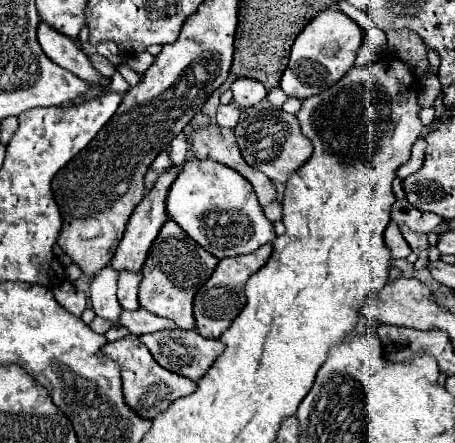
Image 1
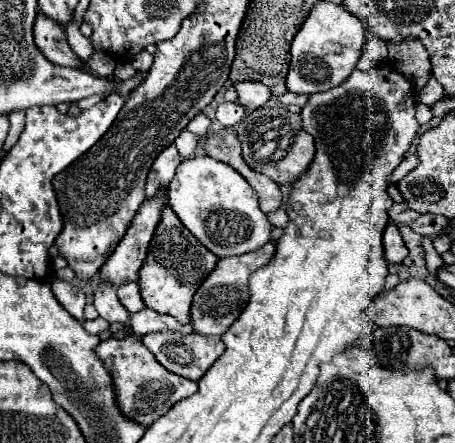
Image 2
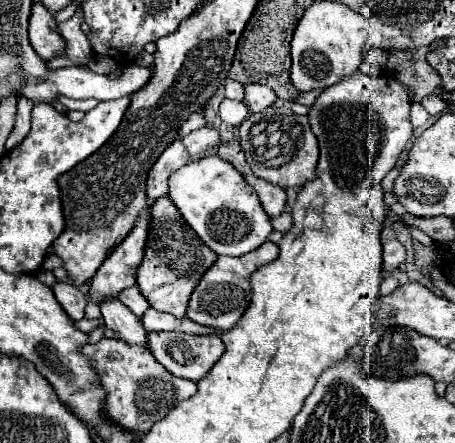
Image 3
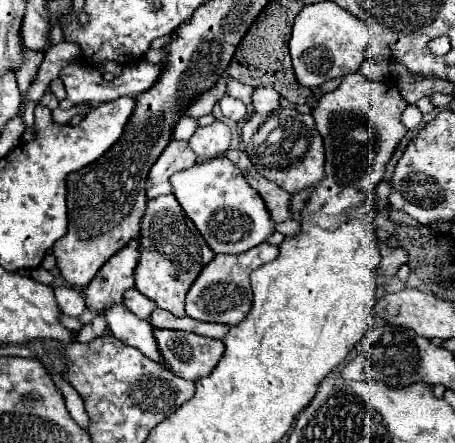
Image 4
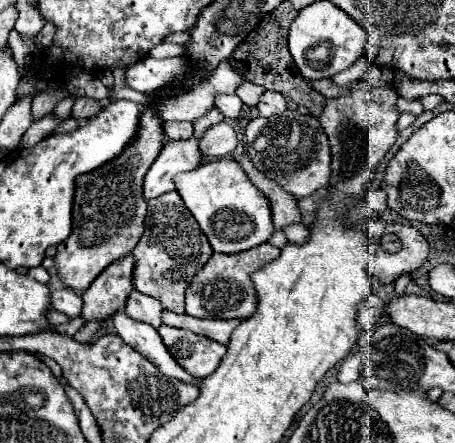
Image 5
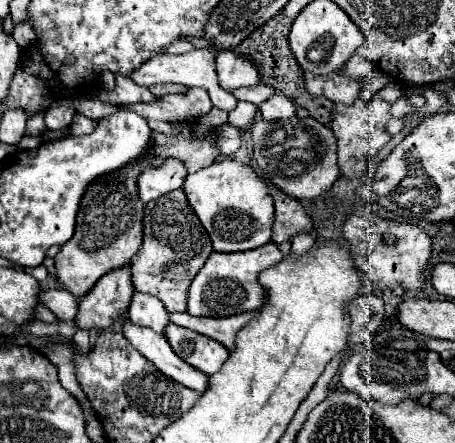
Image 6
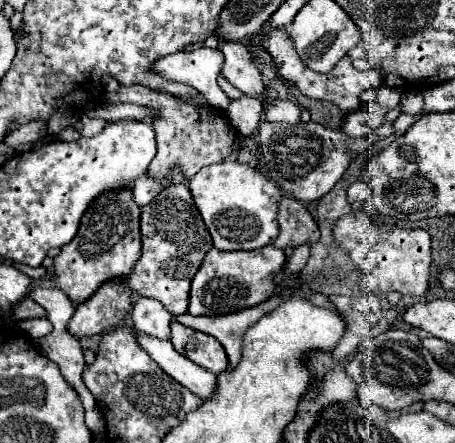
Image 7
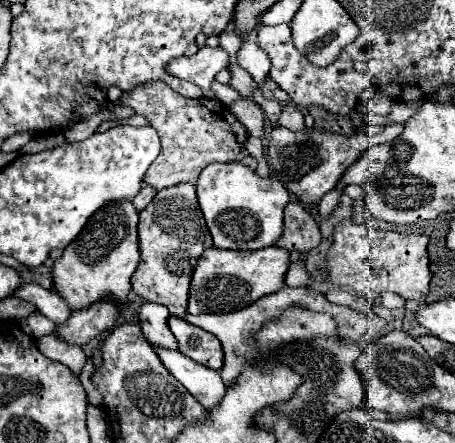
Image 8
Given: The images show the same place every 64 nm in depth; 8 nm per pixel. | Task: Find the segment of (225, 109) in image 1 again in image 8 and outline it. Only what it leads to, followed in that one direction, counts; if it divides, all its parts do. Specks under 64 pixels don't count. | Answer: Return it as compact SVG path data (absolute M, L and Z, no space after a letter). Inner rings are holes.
M204 46L198 50L196 56L172 60L172 64L168 64L168 72L172 72L172 76L198 84L202 88L204 96L216 98L216 96L212 96L212 90L208 88L208 84L226 66L228 66L228 52L224 48Z

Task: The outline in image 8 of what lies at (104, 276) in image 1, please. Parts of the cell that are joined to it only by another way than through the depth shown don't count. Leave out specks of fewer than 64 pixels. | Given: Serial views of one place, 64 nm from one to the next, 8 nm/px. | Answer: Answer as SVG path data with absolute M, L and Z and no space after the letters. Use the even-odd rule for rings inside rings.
M156 348L156 354L168 368L168 372L206 408L216 408L224 394L226 394L226 384L220 378L216 370L210 370L192 358L184 356L182 352L164 352L164 348Z

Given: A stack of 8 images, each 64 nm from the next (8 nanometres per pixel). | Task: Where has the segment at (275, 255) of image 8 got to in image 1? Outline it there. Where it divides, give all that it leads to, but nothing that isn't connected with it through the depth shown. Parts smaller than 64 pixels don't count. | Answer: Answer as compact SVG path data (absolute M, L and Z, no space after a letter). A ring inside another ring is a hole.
M266 244L262 248L258 248L252 254L244 254L244 256L232 256L232 258L224 258L218 262L214 274L208 278L208 282L196 292L194 296L194 318L196 318L196 330L206 336L206 338L220 338L222 332L234 322L234 318L242 312L244 304L246 304L246 296L244 296L244 284L246 280L260 270L260 266L266 264L266 260L272 254L272 244Z

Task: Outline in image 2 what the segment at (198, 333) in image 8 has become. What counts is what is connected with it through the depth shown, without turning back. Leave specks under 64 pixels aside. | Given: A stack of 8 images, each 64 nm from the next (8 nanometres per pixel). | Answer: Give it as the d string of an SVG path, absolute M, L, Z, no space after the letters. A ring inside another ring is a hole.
M150 332L146 336L142 336L144 346L154 354L154 358L170 372L188 378L188 380L200 380L206 370L222 356L224 352L224 342L220 340L220 336L202 336L202 334L180 334L180 332Z

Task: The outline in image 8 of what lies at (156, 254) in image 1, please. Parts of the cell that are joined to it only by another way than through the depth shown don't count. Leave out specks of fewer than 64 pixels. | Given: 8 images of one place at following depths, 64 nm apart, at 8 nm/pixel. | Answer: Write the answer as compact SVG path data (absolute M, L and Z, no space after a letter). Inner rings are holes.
M178 184L172 188L164 188L156 192L154 200L140 212L140 222L138 222L138 244L140 244L140 264L132 276L132 290L142 296L148 302L162 304L170 310L172 316L184 316L186 314L186 304L188 304L188 288L190 288L190 278L196 268L198 256L212 246L210 232L206 228L202 210L198 206L196 198L196 186L194 184Z

